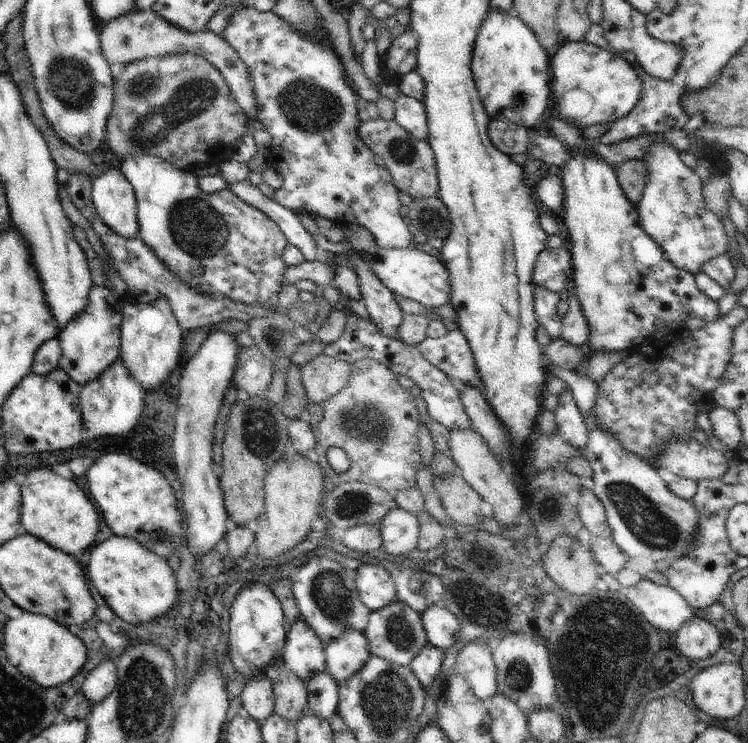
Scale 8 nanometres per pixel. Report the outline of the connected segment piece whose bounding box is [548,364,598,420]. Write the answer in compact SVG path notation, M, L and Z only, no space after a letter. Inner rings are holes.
M548 364L548 370L570 386L572 398L574 398L582 418L585 420L586 416L590 416L595 405L598 384L590 381L586 375L580 377L576 372L558 366Z

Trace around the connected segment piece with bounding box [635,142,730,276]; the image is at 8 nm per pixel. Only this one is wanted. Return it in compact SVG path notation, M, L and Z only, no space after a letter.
M668 142L654 144L643 160L648 168L648 180L640 202L635 204L640 226L660 245L668 262L698 276L708 260L728 254L730 245L721 217L704 203L705 183L680 160L678 150Z

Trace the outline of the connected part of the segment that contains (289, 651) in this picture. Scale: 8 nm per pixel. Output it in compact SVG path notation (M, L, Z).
M298 618L298 622L287 628L281 654L282 666L306 683L312 676L326 670L324 649L320 636L316 636L316 632L302 618Z

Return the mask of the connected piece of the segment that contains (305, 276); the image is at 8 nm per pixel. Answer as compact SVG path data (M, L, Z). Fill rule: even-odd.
M305 260L298 266L288 266L282 278L282 285L294 285L298 280L310 280L314 284L324 288L326 285L332 284L336 276L336 265L329 262L321 262L319 260Z

